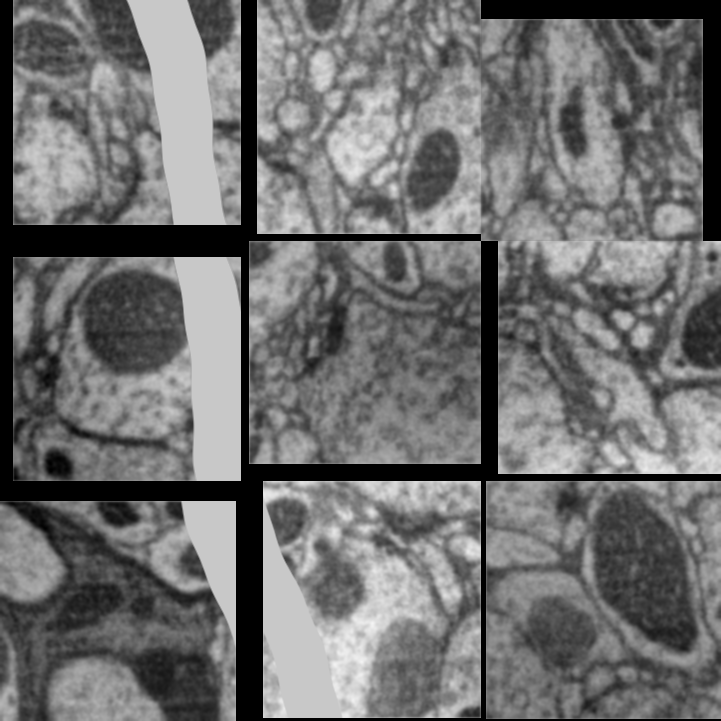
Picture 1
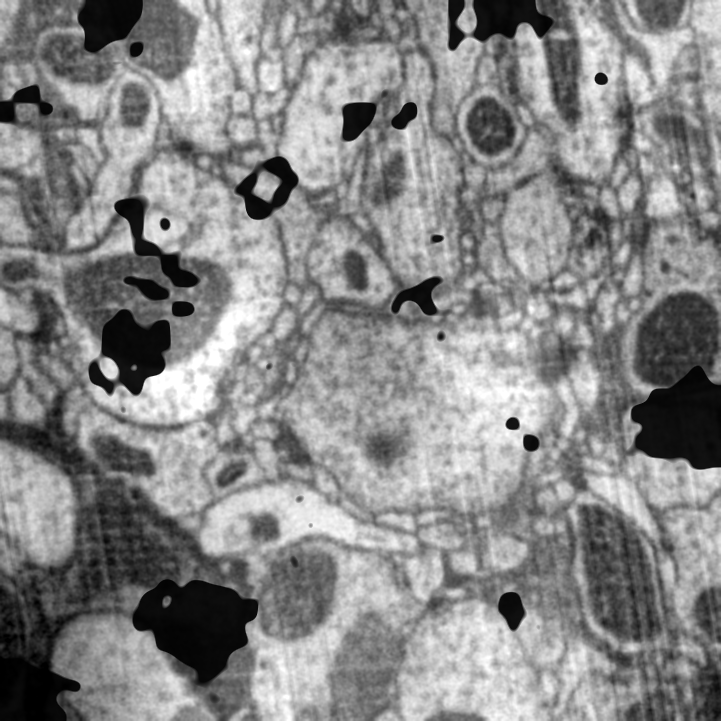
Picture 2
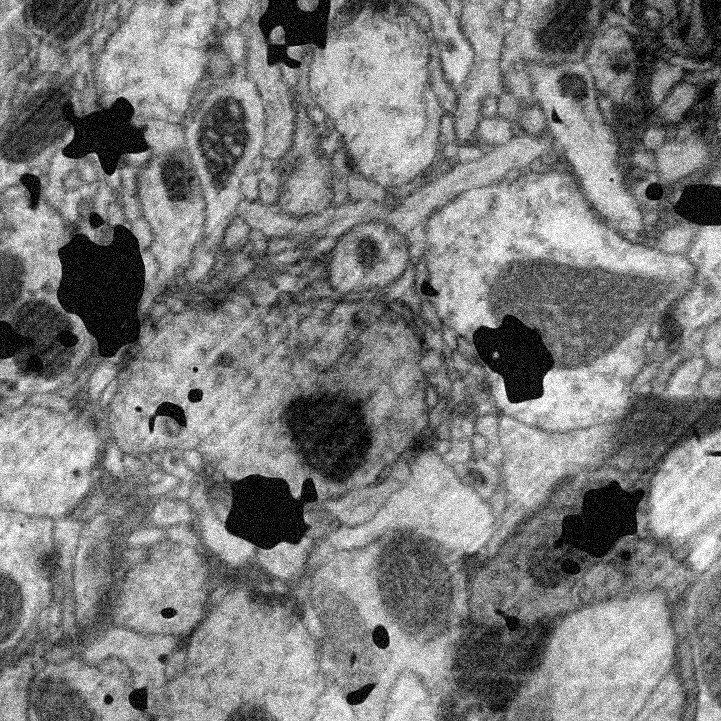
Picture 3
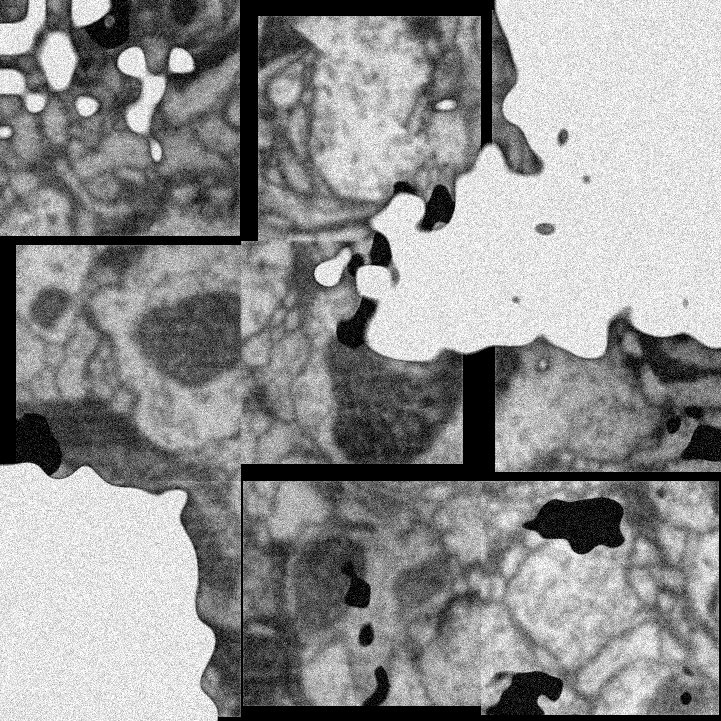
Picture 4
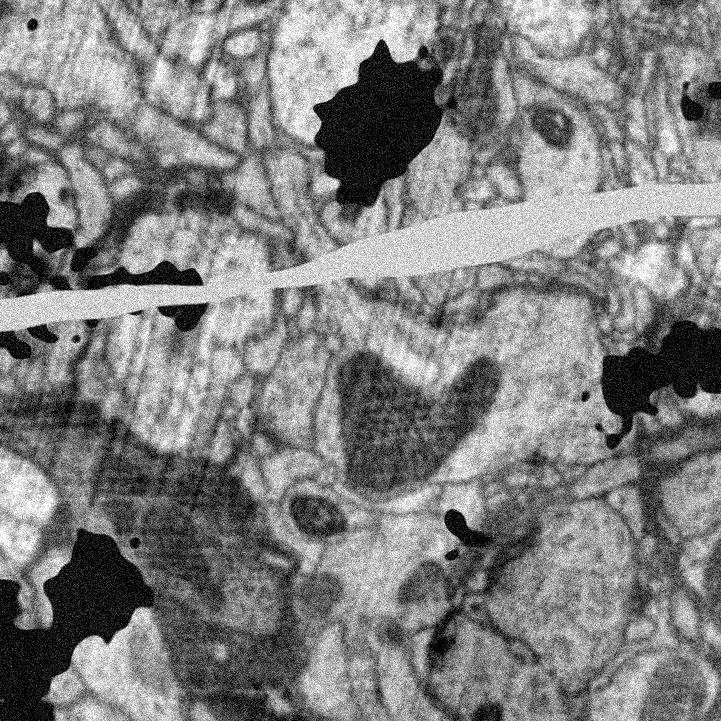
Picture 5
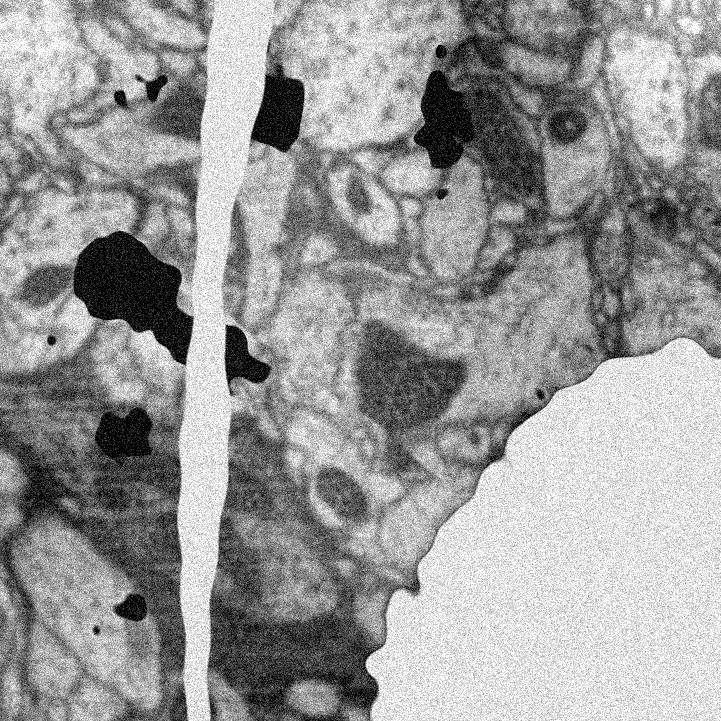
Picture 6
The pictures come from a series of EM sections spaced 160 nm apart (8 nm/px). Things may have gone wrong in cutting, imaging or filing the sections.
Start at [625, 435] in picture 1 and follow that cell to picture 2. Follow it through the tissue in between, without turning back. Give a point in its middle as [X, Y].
[618, 490]

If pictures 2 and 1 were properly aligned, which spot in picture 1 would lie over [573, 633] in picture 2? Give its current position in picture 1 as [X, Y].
[596, 626]

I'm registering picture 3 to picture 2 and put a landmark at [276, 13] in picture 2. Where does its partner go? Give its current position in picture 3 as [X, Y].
[444, 13]

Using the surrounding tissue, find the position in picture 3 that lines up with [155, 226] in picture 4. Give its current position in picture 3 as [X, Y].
[578, 215]

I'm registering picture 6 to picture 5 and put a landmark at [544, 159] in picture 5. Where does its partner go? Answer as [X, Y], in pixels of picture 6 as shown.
[549, 168]

